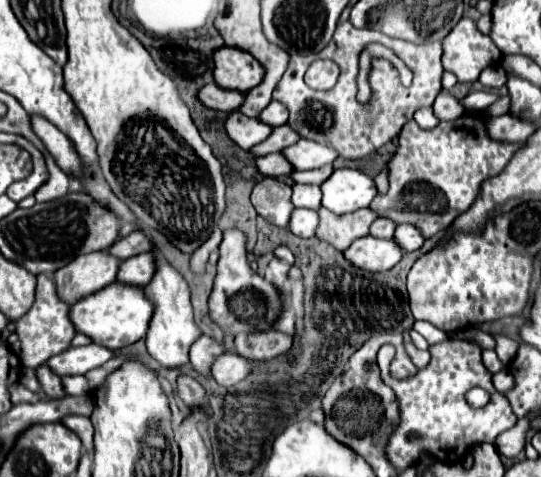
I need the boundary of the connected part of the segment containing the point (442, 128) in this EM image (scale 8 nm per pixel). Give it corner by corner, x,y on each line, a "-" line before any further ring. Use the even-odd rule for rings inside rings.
464,115
456,123
452,121
442,121
434,129
426,131
420,129
418,123
412,119
408,121
402,131
400,131
400,147
396,155
388,161
388,191
384,195
376,195
370,207
380,215
388,217
394,223
410,223
420,229
424,239
434,237
438,231
446,229
460,213
464,213
474,199
478,197
480,183
486,181
488,177
498,175
508,161
514,155
514,149
520,147
522,143
508,145
508,143
498,143
486,135
486,123
482,119

